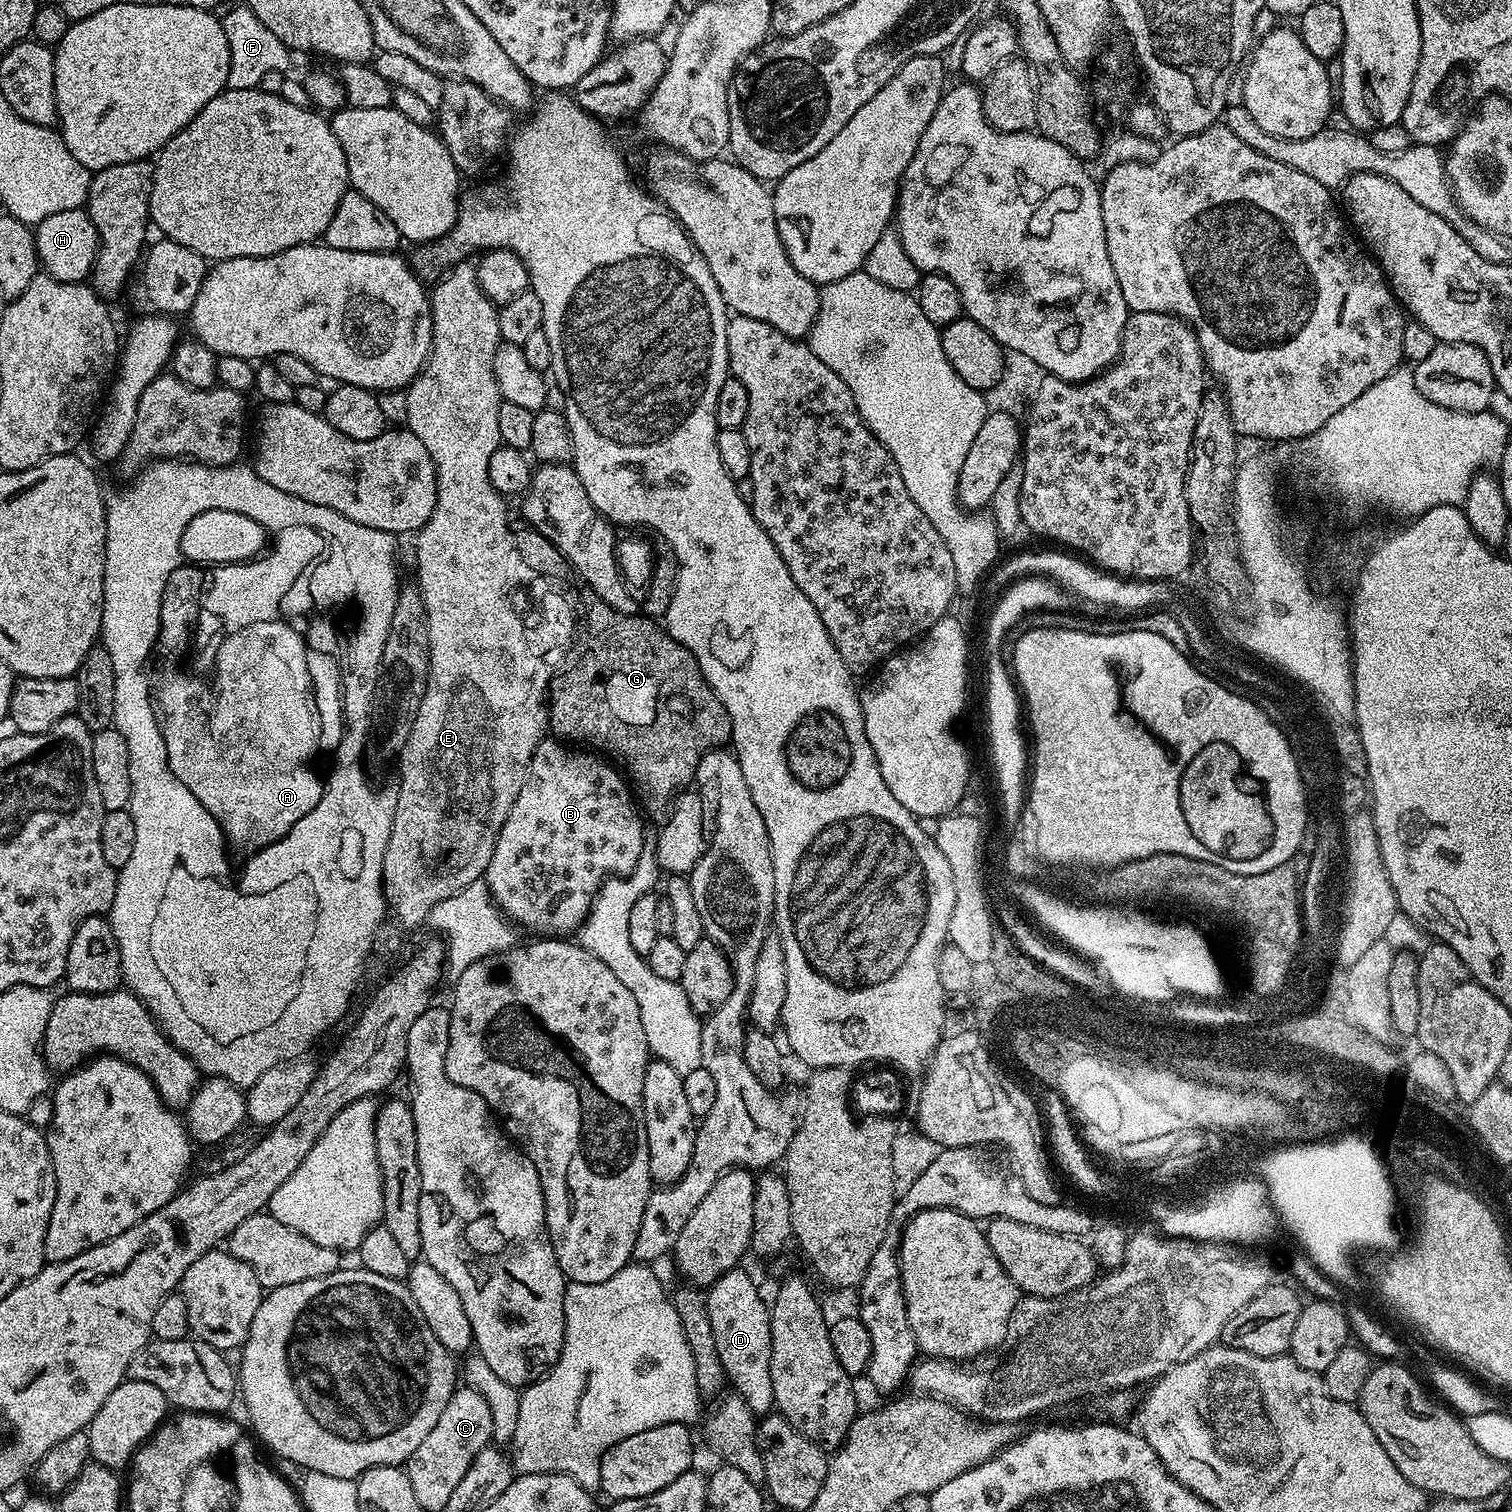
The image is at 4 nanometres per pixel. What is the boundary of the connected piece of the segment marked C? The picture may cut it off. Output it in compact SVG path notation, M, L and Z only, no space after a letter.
M467 1386L457 1387L442 1412L442 1418L438 1418L438 1426L426 1434L426 1442L422 1442L422 1446L418 1446L406 1462L410 1486L414 1486L414 1495L420 1505L439 1506L447 1502L458 1482L462 1482L466 1470L470 1470L474 1458L478 1458L480 1451L493 1443L493 1430L490 1406L482 1394Z

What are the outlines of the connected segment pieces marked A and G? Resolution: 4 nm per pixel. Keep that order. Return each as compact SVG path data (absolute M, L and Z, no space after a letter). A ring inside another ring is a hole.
M204 508L204 512L196 512L196 516L180 528L180 540L172 540L172 568L168 568L160 592L156 637L144 648L144 656L140 656L140 680L144 680L144 700L148 700L152 723L156 724L156 732L160 732L160 744L164 744L164 769L174 773L176 784L180 784L216 824L224 874L232 888L240 888L248 864L252 864L256 856L264 856L268 848L284 844L304 820L308 820L308 832L320 832L320 836L328 836L328 840L340 840L340 836L348 832L344 820L340 820L340 816L344 816L344 796L328 796L328 792L332 792L330 777L336 776L336 768L340 768L340 748L344 748L344 740L348 738L343 734L334 746L322 744L310 666L312 646L320 646L320 638L340 638L342 632L339 627L323 624L324 602L319 606L296 606L290 602L290 606L282 606L284 610L280 614L256 618L236 630L228 630L224 616L208 608L208 584L216 582L220 561L224 568L234 568L236 560L186 558L182 554L186 526L190 528L194 520L210 512L236 514L236 508ZM204 614L210 614L212 628L216 624L216 630L212 630L206 642L200 642ZM324 800L332 800L336 820L328 820L328 828L324 828L324 824L316 828L312 816L316 816L316 808L320 808Z
M585 591L583 595L588 607L582 612L583 619L588 619L588 649L573 668L566 669L561 676L553 675L546 693L551 735L564 742L585 740L589 749L609 752L604 753L609 757L620 756L639 807L645 813L652 812L657 822L663 821L670 802L695 781L701 758L731 741L730 714L706 682L694 654L669 636L655 619L643 614L622 614L606 606L593 592Z

